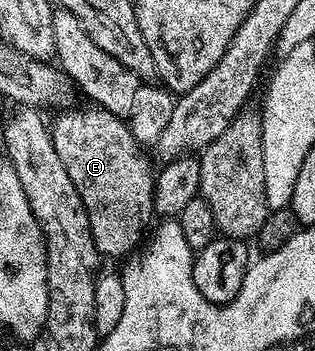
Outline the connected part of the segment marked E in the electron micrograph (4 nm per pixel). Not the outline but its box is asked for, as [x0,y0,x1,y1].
[51,105,154,259]

